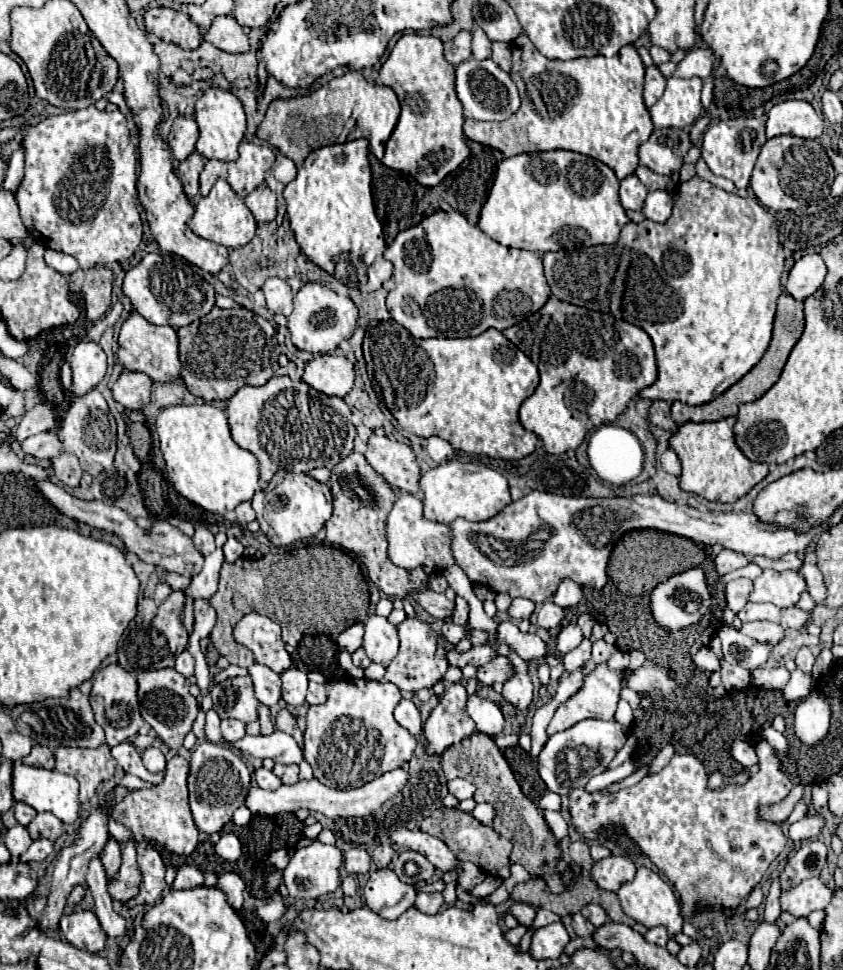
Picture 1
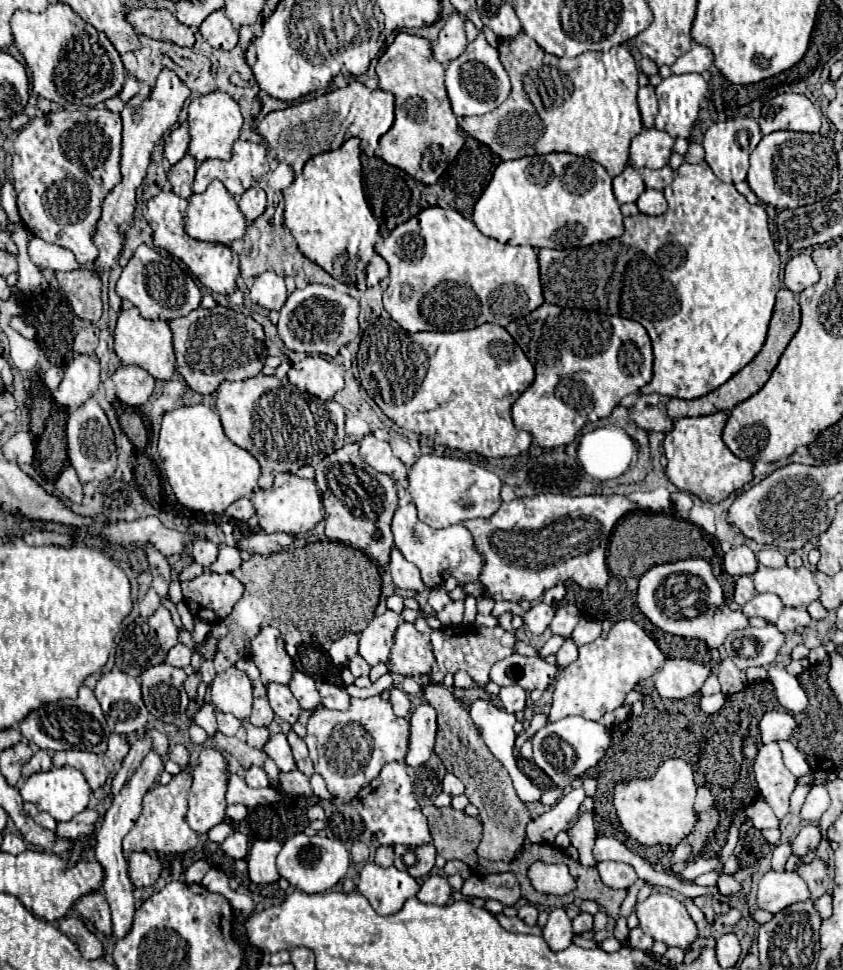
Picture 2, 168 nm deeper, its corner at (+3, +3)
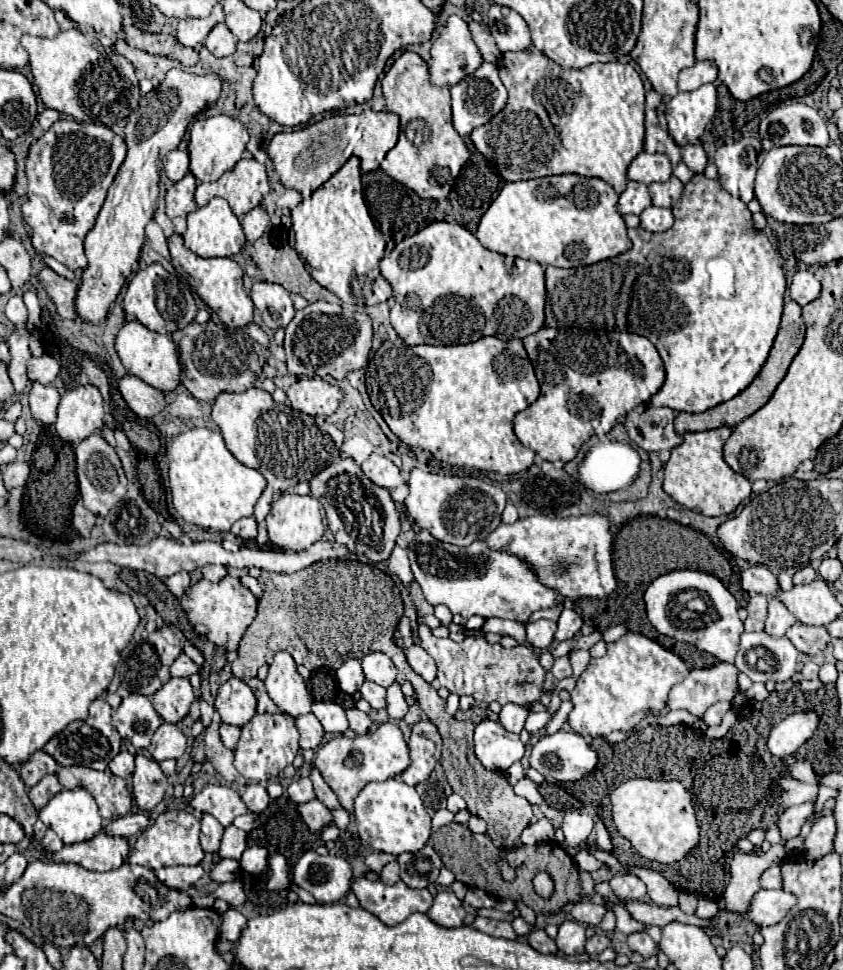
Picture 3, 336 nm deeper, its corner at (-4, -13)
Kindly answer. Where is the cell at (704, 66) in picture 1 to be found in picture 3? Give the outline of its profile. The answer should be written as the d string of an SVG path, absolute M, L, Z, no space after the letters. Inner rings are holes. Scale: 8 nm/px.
M708 60L696 62L694 66L684 68L680 72L678 88L684 92L692 92L692 90L698 90L706 82L714 82L716 76L718 76L718 68L714 62L708 62Z

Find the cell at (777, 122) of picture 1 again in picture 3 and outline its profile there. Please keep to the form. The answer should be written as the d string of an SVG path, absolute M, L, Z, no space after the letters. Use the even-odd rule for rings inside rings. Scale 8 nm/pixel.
M790 104L772 110L760 122L760 138L764 150L776 146L826 146L826 120L806 104Z

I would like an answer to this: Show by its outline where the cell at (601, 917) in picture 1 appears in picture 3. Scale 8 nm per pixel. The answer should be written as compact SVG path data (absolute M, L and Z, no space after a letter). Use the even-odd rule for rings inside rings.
M588 900L572 906L572 918L578 922L584 922L588 926L598 926L600 920L604 918L604 914L606 914L606 906L598 906Z

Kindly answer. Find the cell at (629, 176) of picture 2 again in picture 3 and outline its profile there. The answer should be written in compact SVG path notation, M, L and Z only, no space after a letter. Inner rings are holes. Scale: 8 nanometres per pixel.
M628 182L626 190L620 194L618 200L618 212L622 216L626 214L636 214L640 216L642 210L646 210L650 206L650 194L648 194L648 186L640 184L640 182Z

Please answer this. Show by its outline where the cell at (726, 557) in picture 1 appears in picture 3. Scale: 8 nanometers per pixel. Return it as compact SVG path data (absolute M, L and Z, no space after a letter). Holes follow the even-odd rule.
M752 564L746 570L742 570L742 588L746 592L756 592L772 598L778 592L778 580L766 566Z

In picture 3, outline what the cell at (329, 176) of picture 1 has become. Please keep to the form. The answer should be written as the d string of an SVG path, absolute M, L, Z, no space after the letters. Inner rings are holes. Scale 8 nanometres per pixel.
M352 156L322 188L314 190L310 200L302 200L292 210L292 230L296 232L296 250L306 262L310 276L334 292L342 302L364 306L364 282L378 270L388 237L382 234L364 202L360 160Z

